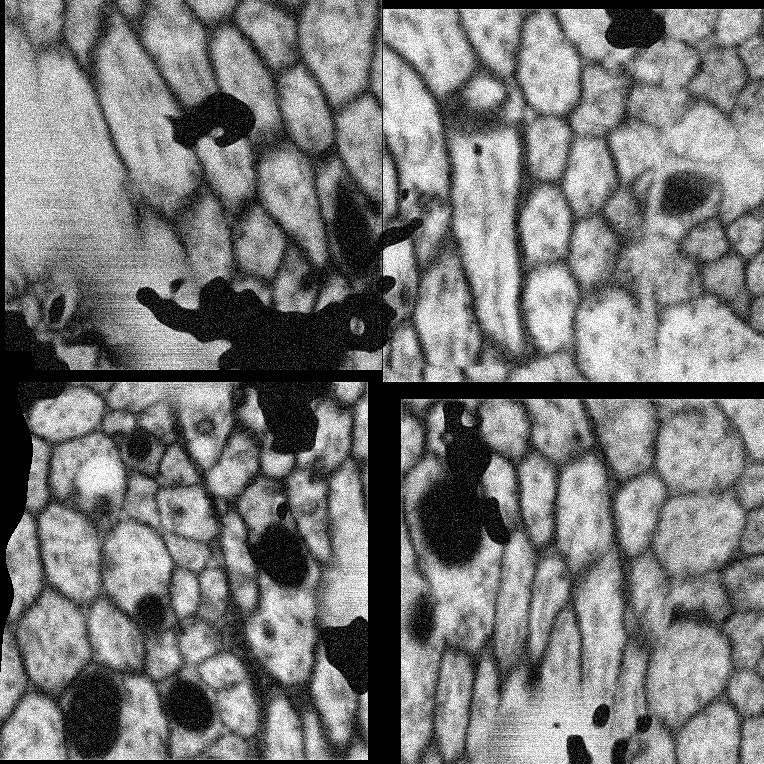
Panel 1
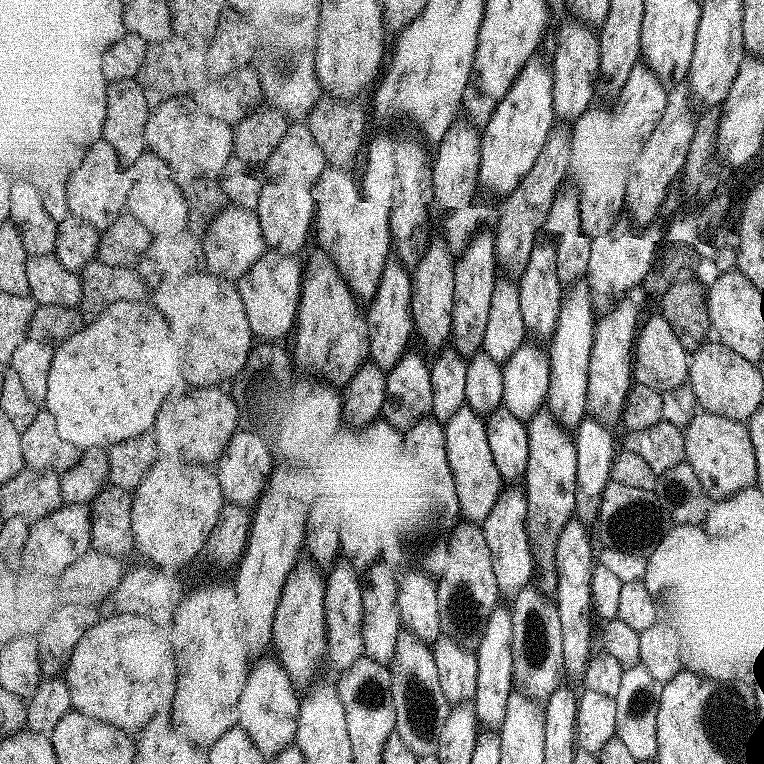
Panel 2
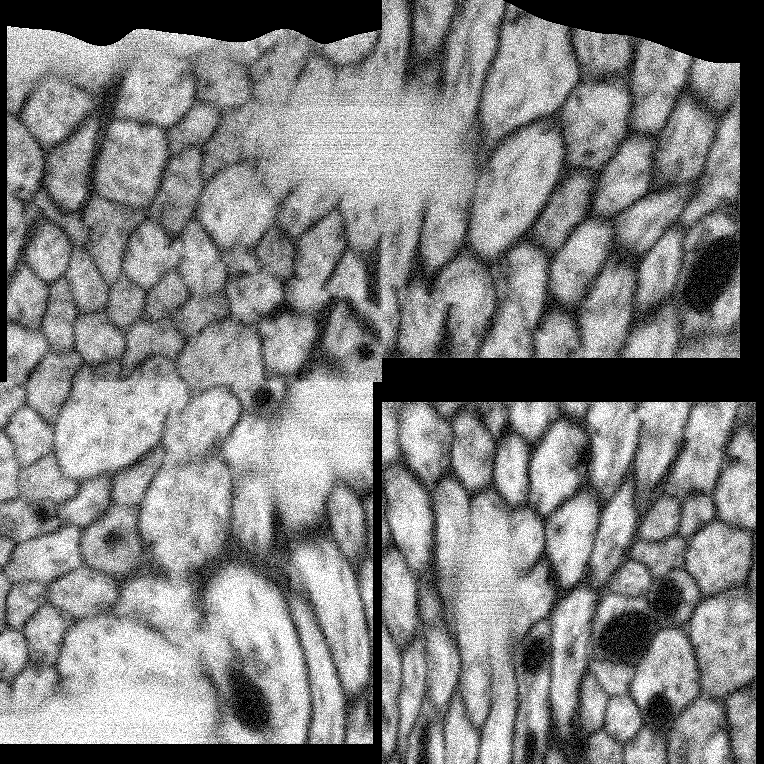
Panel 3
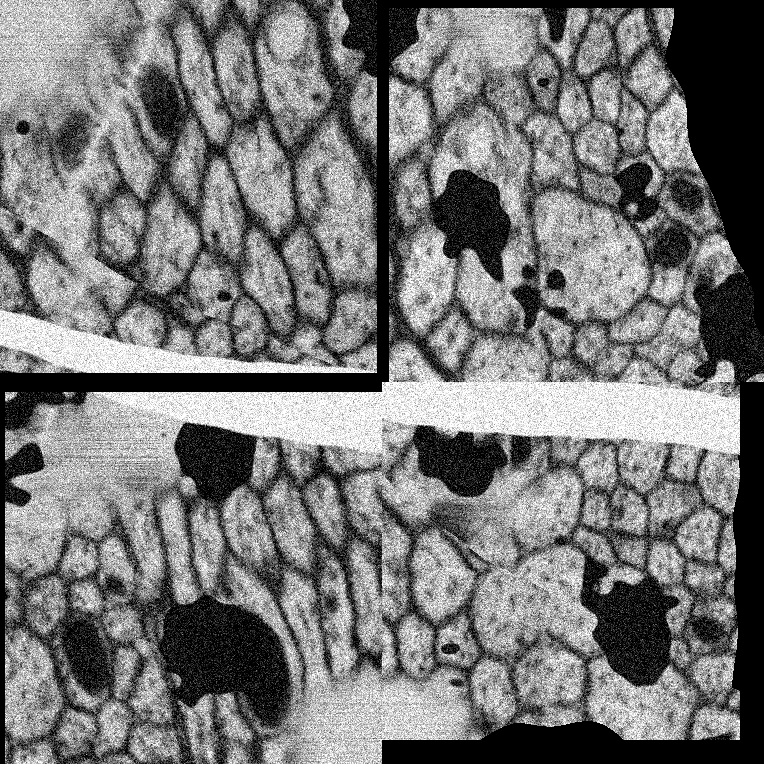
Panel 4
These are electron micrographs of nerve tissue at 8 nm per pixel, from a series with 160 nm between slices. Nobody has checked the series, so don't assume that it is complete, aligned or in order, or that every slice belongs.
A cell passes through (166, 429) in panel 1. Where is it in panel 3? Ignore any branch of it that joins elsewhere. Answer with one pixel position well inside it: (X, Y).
(661, 519)

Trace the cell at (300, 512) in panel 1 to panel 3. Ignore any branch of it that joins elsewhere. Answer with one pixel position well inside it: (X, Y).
(527, 539)

